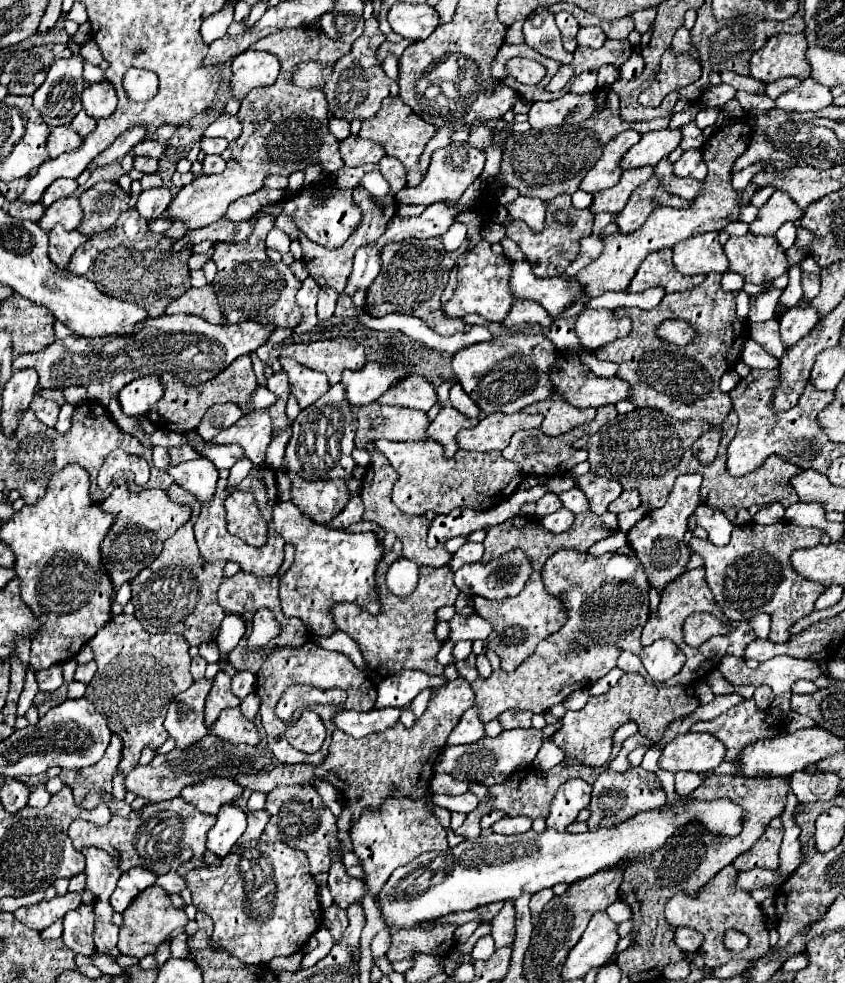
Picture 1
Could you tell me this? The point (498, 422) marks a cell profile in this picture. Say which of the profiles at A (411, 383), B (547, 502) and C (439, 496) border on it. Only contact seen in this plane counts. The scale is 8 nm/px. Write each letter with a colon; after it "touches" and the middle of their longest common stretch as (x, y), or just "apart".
A: apart
B: apart
C: touches (479, 450)

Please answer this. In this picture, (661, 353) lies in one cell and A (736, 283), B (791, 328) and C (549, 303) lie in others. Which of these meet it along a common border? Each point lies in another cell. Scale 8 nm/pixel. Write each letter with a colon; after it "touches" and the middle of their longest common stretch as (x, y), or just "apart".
A: touches (723, 288)
B: apart
C: apart

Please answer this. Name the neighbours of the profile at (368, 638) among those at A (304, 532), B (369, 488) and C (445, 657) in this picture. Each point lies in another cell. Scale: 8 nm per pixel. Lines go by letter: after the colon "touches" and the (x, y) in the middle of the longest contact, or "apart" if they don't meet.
A: touches (356, 603)
B: touches (433, 566)
C: touches (436, 655)

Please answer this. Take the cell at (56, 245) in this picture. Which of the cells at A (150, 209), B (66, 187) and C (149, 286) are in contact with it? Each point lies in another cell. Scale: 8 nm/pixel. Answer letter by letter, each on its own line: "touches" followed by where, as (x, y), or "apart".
A: apart
B: apart
C: touches (75, 251)

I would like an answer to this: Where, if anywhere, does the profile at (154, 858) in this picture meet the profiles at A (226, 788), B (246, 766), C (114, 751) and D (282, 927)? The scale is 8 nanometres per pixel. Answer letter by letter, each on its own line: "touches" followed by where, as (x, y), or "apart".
A: touches (196, 808)
B: touches (164, 800)
C: touches (122, 816)
D: touches (193, 868)

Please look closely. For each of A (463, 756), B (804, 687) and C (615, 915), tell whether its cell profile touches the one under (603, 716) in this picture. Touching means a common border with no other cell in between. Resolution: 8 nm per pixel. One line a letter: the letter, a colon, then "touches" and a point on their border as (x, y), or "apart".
A: touches (557, 728)
B: apart
C: apart

